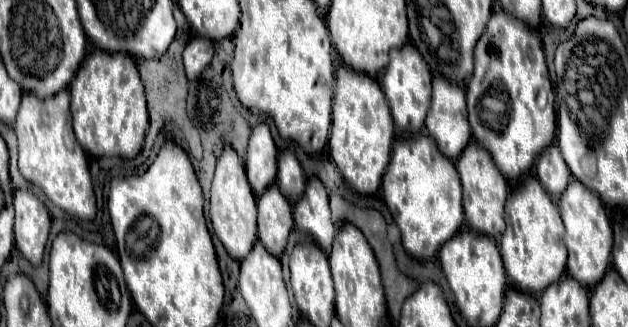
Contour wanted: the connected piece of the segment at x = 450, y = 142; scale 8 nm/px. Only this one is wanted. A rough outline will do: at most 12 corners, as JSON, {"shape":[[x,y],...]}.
{"shape":[[433,79],[425,129],[447,159],[471,141],[465,91]]}

